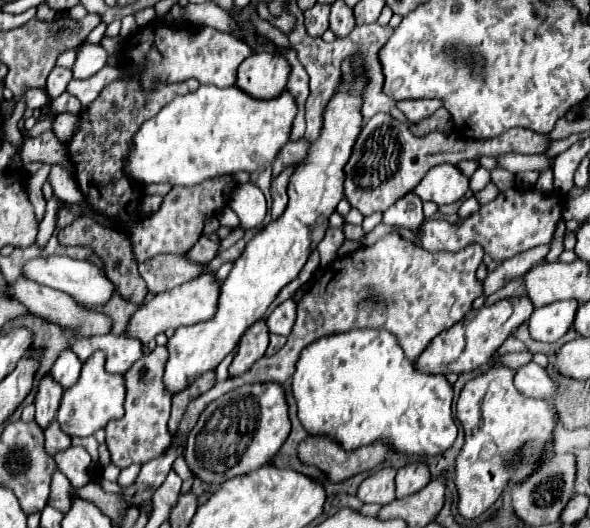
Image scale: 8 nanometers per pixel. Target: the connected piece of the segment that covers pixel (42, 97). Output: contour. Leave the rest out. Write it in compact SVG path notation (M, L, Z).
M28 90L26 92L26 102L28 102L28 108L40 110L48 102L48 96L46 96L44 90Z

